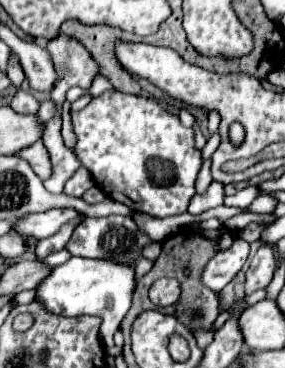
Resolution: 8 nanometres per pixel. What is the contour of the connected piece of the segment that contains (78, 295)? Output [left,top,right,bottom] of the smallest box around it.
[37,258,135,352]

